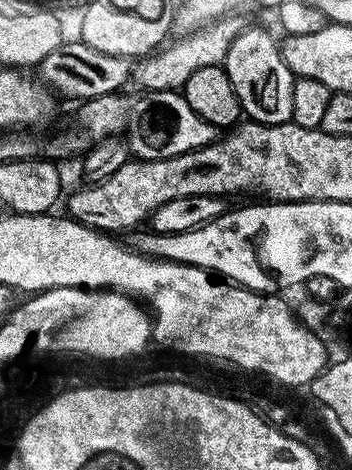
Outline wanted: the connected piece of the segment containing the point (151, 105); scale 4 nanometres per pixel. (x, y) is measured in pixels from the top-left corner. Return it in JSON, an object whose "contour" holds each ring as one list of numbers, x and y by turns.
{"contour":[[152,89,139,92,139,97,125,97,124,94,122,91,109,93,79,104,74,122,63,133,58,133,51,139,50,149,55,153,53,156,58,158,65,153,82,155,92,149,95,142,114,134,124,134,124,140,137,160,172,159,176,155,184,155,193,149,211,145,220,136,216,126,200,119,200,115,196,115,196,111,188,107,181,92]]}

